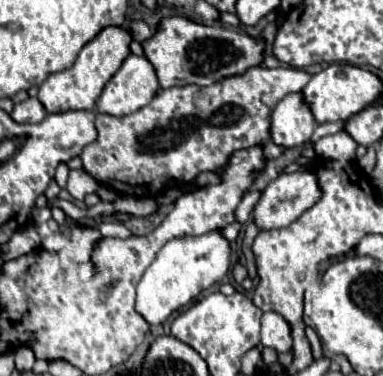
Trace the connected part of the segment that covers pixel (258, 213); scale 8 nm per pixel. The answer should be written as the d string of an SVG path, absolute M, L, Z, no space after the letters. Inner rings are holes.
M301 170L293 174L281 174L277 180L273 180L263 192L259 202L253 208L253 222L259 230L273 230L283 228L295 222L305 210L309 210L317 200L321 198L321 190L317 184L317 178L311 170Z

